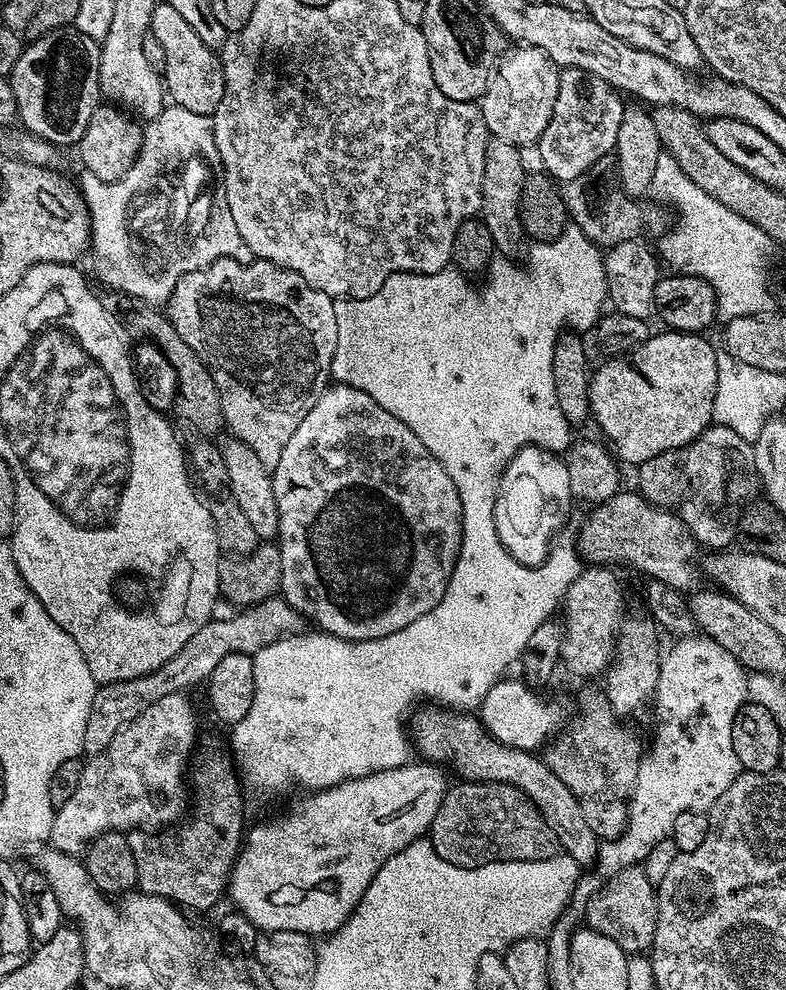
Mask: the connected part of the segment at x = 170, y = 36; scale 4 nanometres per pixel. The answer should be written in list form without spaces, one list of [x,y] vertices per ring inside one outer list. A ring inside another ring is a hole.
[[[167,2],[157,3],[154,8],[150,36],[156,41],[159,55],[164,55],[162,81],[167,95],[173,100],[171,103],[181,113],[190,111],[211,117],[224,93],[224,73],[219,55],[205,46],[198,34],[190,30],[190,24],[184,21],[182,14]]]

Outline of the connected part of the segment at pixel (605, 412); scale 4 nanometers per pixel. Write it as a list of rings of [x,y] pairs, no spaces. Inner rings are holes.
[[[664,330],[661,336],[652,334],[639,347],[634,347],[627,358],[608,358],[600,369],[591,373],[589,406],[594,420],[617,444],[619,457],[629,465],[641,465],[664,451],[683,448],[701,436],[713,423],[716,383],[719,366],[716,365],[717,349],[700,334]]]

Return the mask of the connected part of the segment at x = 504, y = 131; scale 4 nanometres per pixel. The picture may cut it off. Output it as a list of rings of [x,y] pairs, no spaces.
[[[517,44],[505,47],[502,54],[490,66],[486,90],[480,99],[480,109],[489,133],[495,139],[510,141],[517,146],[530,143],[533,145],[542,135],[553,115],[556,96],[558,96],[559,78],[559,65],[555,64],[542,49]]]

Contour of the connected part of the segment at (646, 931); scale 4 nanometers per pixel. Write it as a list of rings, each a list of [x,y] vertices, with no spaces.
[[[630,865],[603,881],[599,891],[583,903],[582,910],[587,927],[613,939],[628,955],[641,955],[651,949],[657,932],[656,886],[643,865]]]

